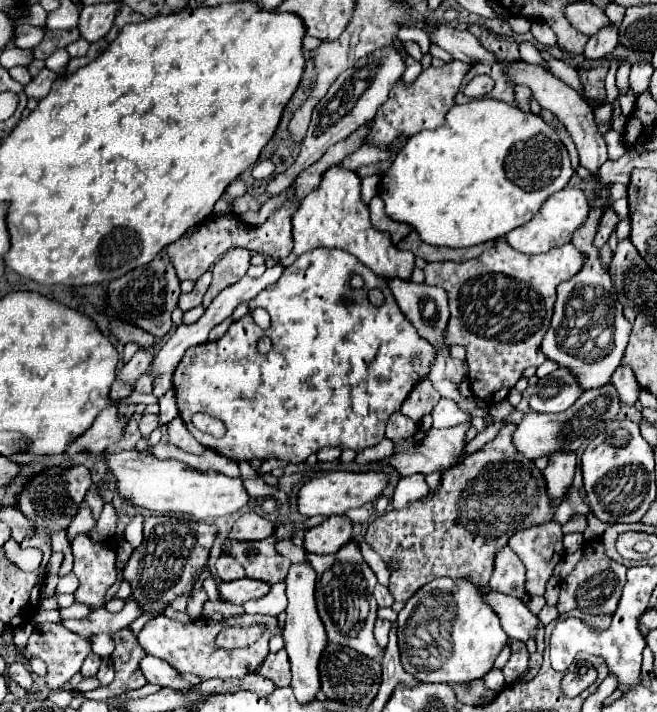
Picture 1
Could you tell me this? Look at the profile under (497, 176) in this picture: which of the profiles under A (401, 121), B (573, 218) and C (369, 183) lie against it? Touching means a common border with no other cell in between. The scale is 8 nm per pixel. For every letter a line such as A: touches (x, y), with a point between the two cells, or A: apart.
A: touches (436, 127)
B: touches (538, 210)
C: touches (379, 184)

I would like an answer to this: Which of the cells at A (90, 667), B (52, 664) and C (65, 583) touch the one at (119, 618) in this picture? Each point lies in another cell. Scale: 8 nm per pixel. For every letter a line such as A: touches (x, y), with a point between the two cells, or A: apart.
A: apart
B: touches (78, 633)
C: apart

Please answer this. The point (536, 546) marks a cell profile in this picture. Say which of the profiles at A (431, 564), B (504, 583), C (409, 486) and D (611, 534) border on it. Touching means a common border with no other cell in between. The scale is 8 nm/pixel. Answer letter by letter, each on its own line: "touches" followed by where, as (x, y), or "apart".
A: touches (526, 527)
B: touches (522, 564)
C: apart
D: apart

